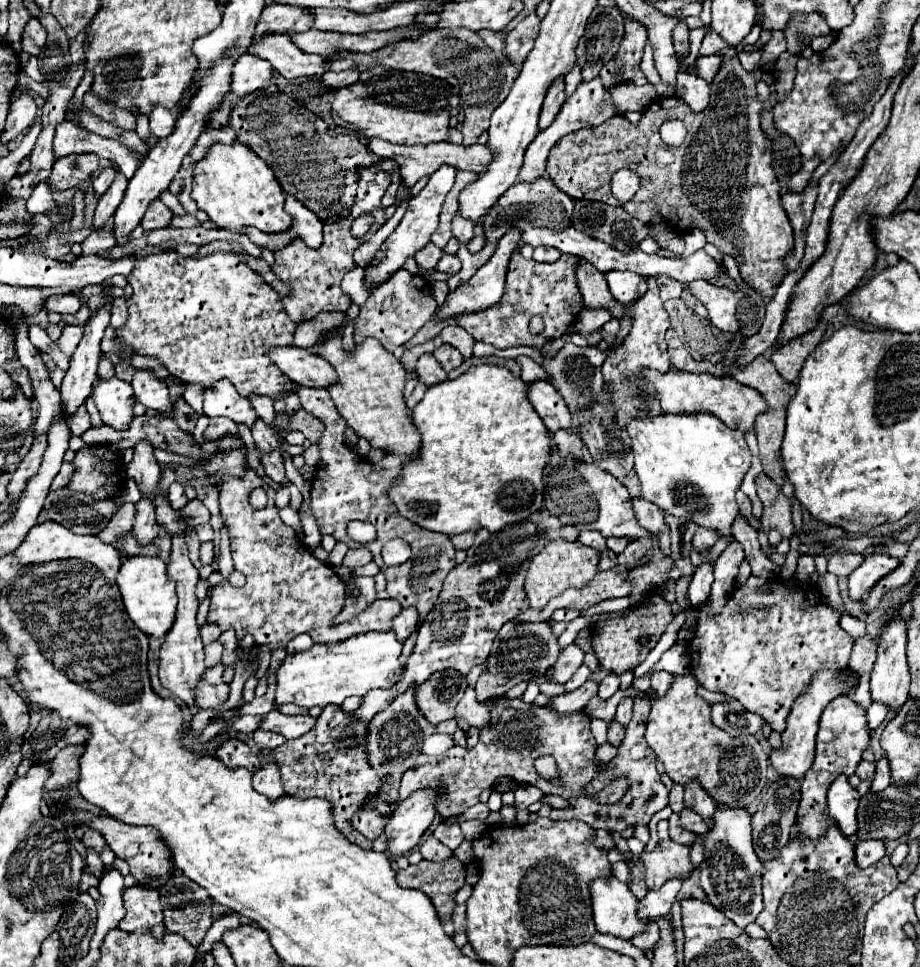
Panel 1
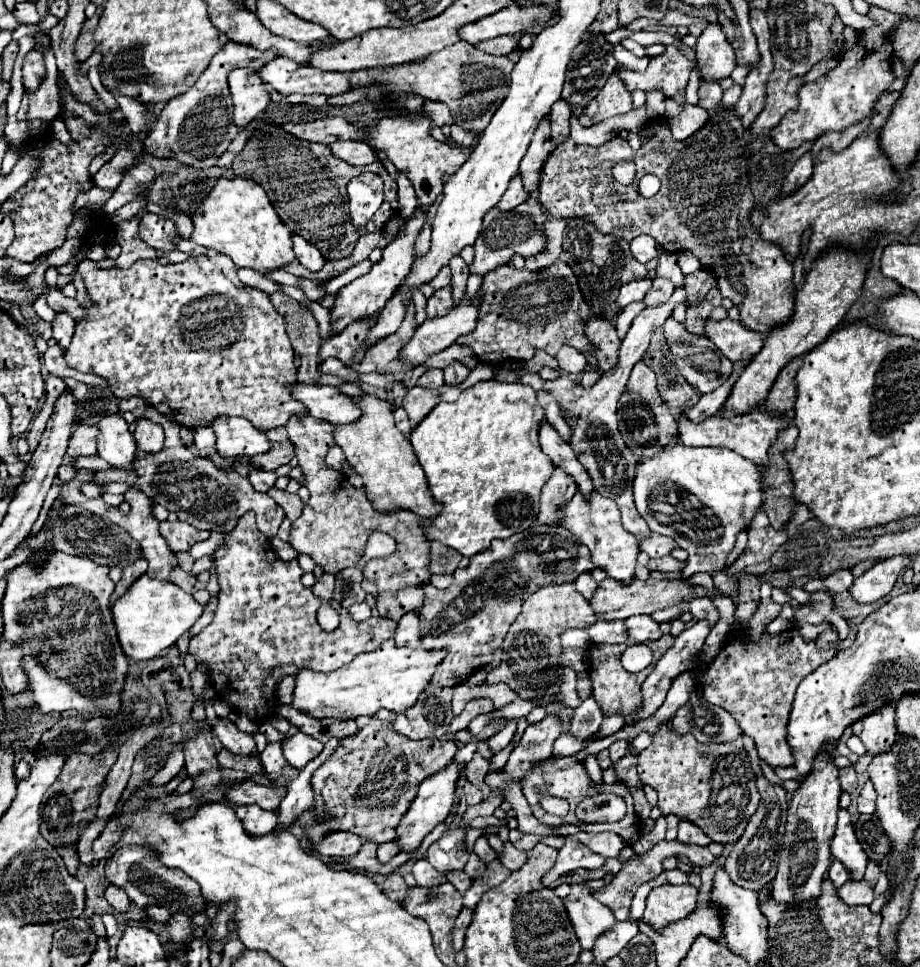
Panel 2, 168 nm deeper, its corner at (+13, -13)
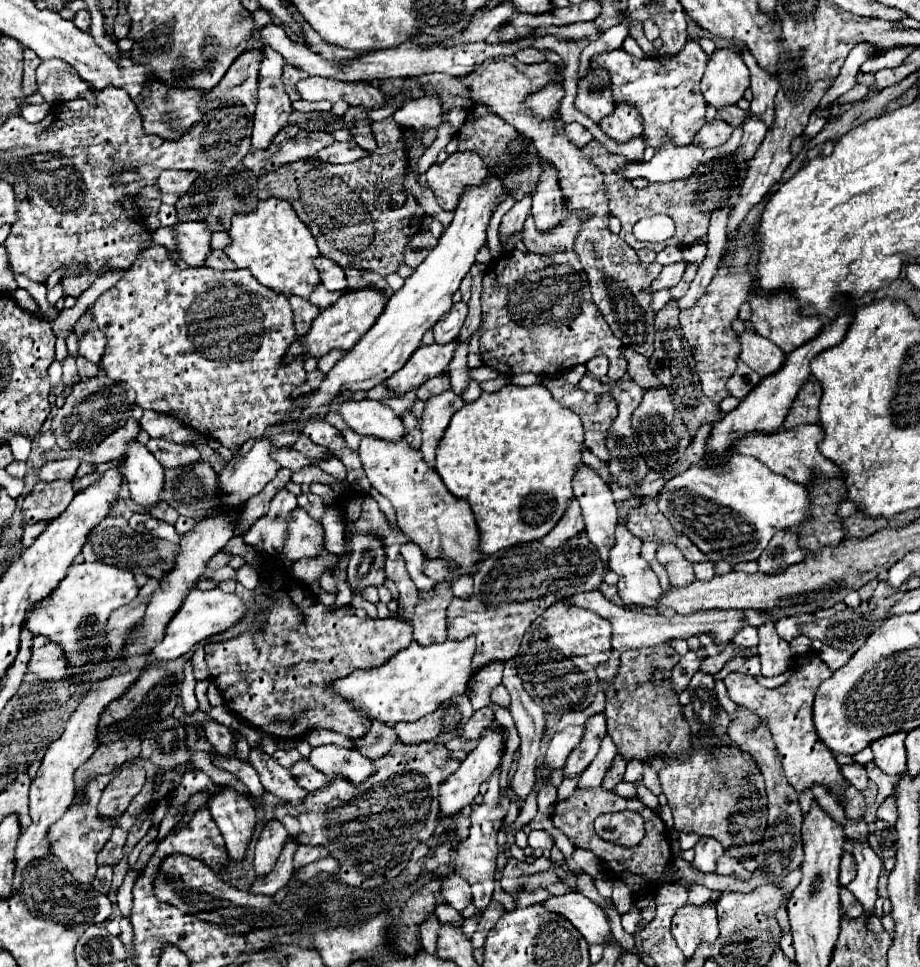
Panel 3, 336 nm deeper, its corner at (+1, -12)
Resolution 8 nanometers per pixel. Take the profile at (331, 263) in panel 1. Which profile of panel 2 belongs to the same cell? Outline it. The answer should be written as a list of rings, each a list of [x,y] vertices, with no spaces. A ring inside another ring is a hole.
[[[298,278],[298,288],[306,294],[308,300],[312,302],[320,302],[324,296],[326,296],[326,288],[324,288],[326,282],[314,282],[314,280],[304,280],[304,278]]]

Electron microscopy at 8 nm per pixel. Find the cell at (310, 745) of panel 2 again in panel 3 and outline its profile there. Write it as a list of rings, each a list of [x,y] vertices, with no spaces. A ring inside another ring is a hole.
[[[336,745],[314,747],[308,761],[318,771],[322,771],[326,775],[332,775],[332,777],[336,777],[336,775],[344,777],[346,781],[350,781],[354,785],[364,783],[376,771],[372,759],[364,757],[358,751],[342,749],[342,747],[336,747]]]

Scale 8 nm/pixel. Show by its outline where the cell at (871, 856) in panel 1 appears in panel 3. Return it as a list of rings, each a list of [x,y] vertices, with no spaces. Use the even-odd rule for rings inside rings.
[[[844,851],[844,855],[842,855],[842,861],[840,861],[840,885],[842,887],[846,887],[852,879],[854,879],[854,875],[856,875],[856,863],[854,863],[854,855],[852,853],[848,853],[848,851]]]

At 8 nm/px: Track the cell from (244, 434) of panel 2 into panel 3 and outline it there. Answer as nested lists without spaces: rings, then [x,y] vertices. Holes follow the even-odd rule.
[[[278,449],[278,451],[274,451],[272,455],[274,455],[274,459],[276,459],[282,467],[286,467],[286,469],[290,469],[290,471],[306,469],[306,467],[310,467],[310,465],[316,463],[316,461],[308,459],[306,455],[294,451],[294,449]]]

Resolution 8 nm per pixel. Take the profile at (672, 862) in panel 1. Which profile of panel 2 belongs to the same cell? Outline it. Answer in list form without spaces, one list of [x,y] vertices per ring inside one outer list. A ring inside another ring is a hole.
[[[662,884],[652,888],[646,898],[644,922],[662,930],[666,924],[686,918],[696,906],[696,888],[692,884]]]

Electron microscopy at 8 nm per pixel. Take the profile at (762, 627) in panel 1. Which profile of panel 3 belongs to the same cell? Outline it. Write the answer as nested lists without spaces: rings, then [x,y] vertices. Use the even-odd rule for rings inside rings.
[[[812,655],[810,661],[796,657],[796,671],[792,673],[790,681],[778,689],[764,689],[758,685],[754,677],[742,675],[742,673],[730,673],[724,679],[724,683],[734,703],[758,713],[764,719],[764,723],[770,727],[772,737],[776,741],[776,749],[784,765],[784,773],[788,777],[788,783],[798,793],[814,785],[822,785],[824,789],[828,789],[828,793],[836,797],[838,803],[844,803],[846,779],[842,779],[840,765],[836,763],[834,755],[830,755],[830,749],[814,733],[814,719],[812,719],[814,693],[818,685],[826,681],[828,677],[832,677],[832,671],[828,669],[828,665],[818,655]]]

